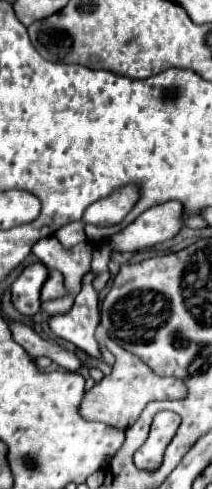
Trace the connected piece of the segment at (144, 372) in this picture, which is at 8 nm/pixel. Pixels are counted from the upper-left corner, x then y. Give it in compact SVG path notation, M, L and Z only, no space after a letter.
M106 344L106 348L116 356L116 364L114 364L110 376L104 376L100 384L96 384L92 390L88 390L84 394L80 414L86 420L104 422L108 426L126 430L138 420L140 412L146 408L148 402L152 402L152 400L180 400L186 396L186 386L180 378L156 376L138 356L126 352L118 344Z

